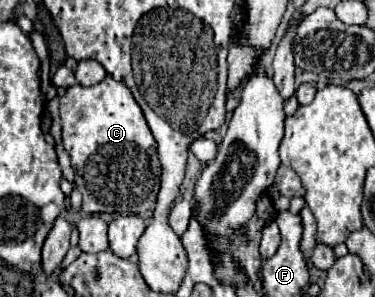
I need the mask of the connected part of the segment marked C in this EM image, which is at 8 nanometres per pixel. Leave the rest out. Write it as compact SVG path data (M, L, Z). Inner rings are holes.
M107 75L101 83L83 87L75 83L61 95L61 143L71 157L75 169L75 185L83 193L85 213L133 213L143 215L155 207L159 193L161 165L157 159L157 143L145 121L145 115L133 99L129 87Z

